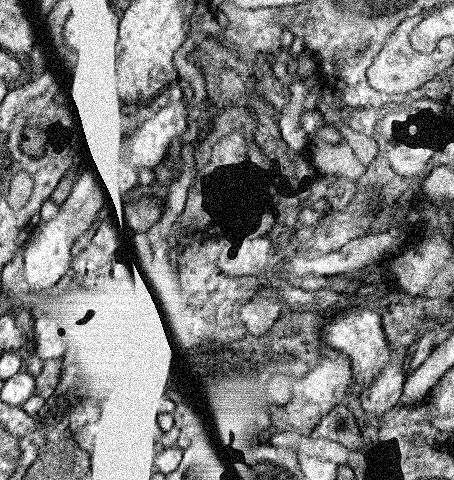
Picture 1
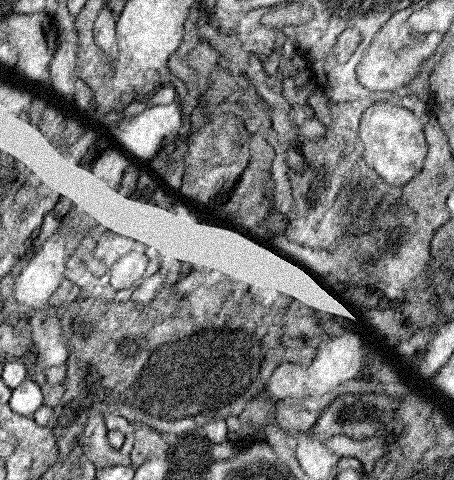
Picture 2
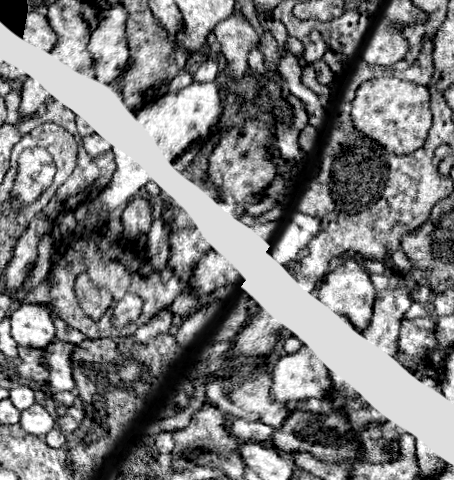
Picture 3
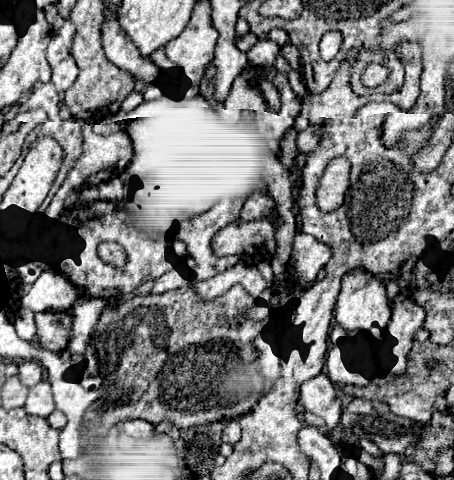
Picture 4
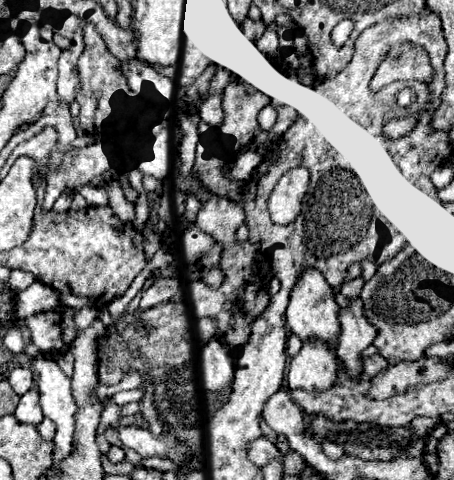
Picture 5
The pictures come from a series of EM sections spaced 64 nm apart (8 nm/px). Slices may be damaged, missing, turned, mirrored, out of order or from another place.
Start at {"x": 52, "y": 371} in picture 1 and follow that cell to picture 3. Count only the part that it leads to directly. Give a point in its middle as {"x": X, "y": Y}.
{"x": 65, "y": 400}

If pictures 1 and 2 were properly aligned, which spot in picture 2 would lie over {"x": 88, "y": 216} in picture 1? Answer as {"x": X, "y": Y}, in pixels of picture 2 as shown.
{"x": 88, "y": 230}

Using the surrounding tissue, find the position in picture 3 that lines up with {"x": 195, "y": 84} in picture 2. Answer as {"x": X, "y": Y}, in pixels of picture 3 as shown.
{"x": 236, "y": 65}

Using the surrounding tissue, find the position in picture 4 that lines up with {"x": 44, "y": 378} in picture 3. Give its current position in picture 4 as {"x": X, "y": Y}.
{"x": 54, "y": 348}

